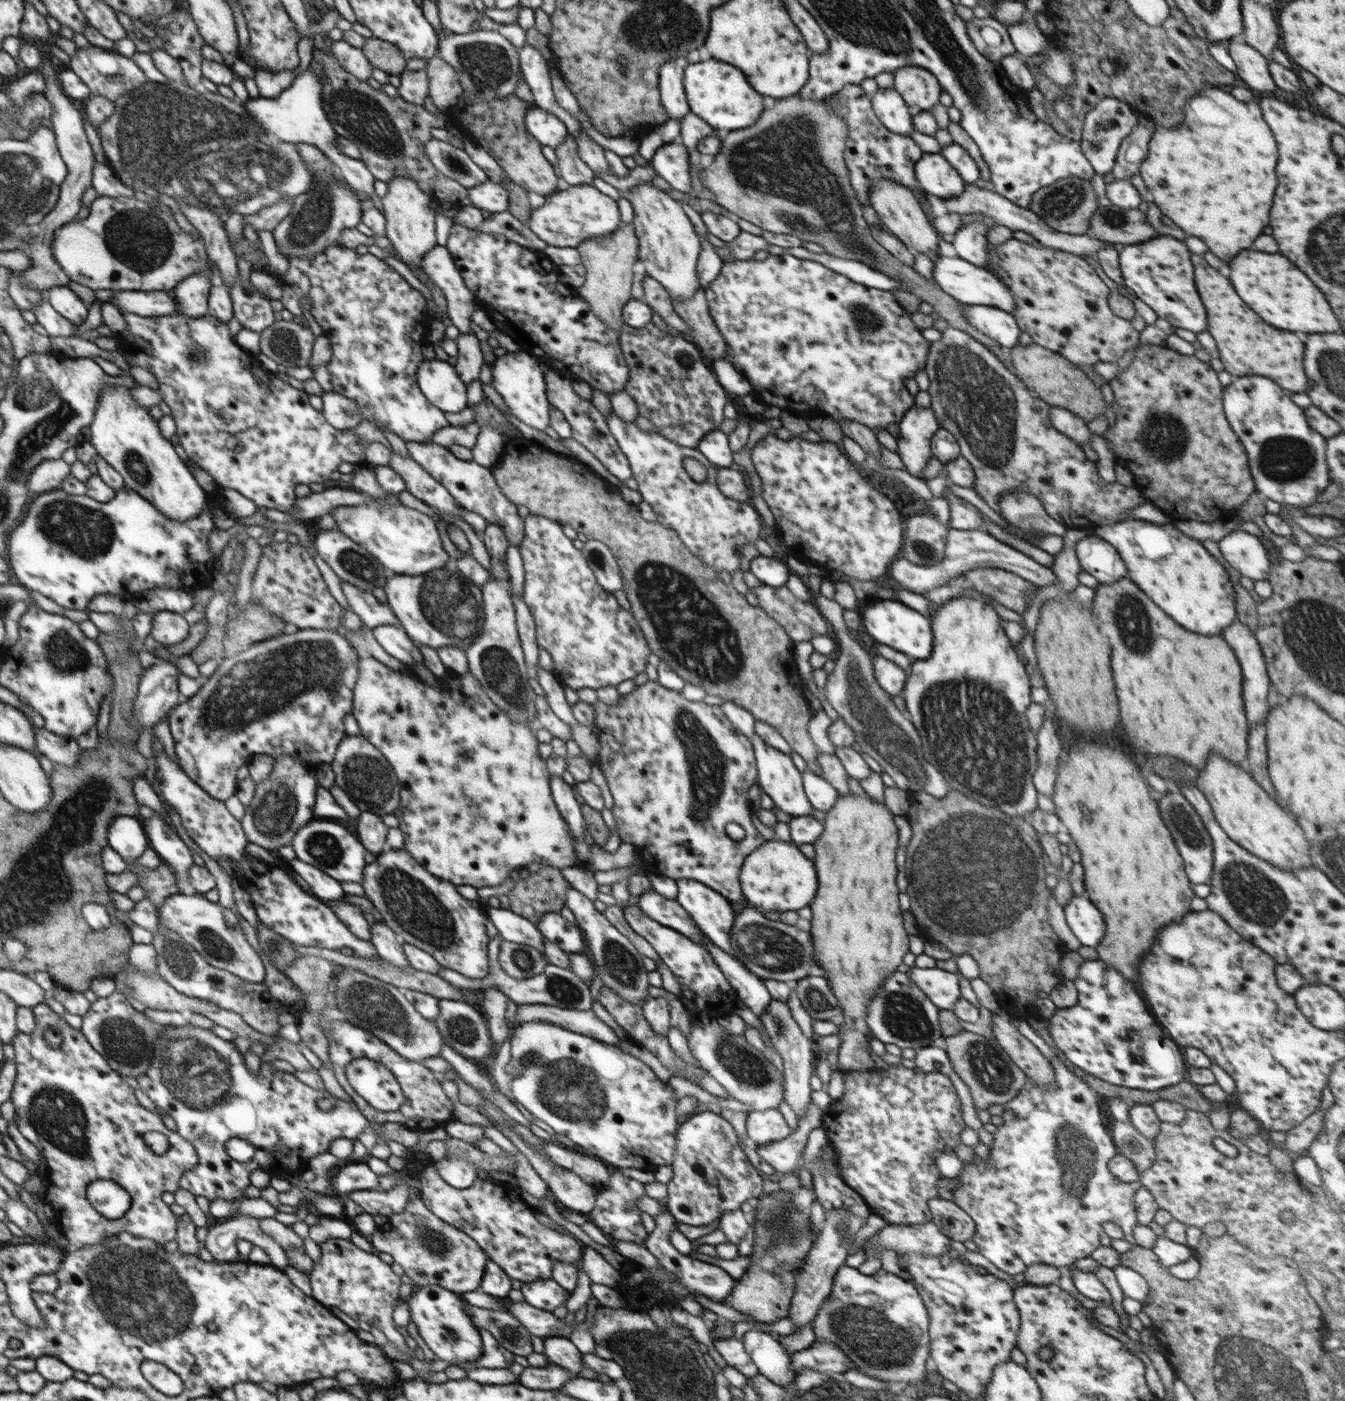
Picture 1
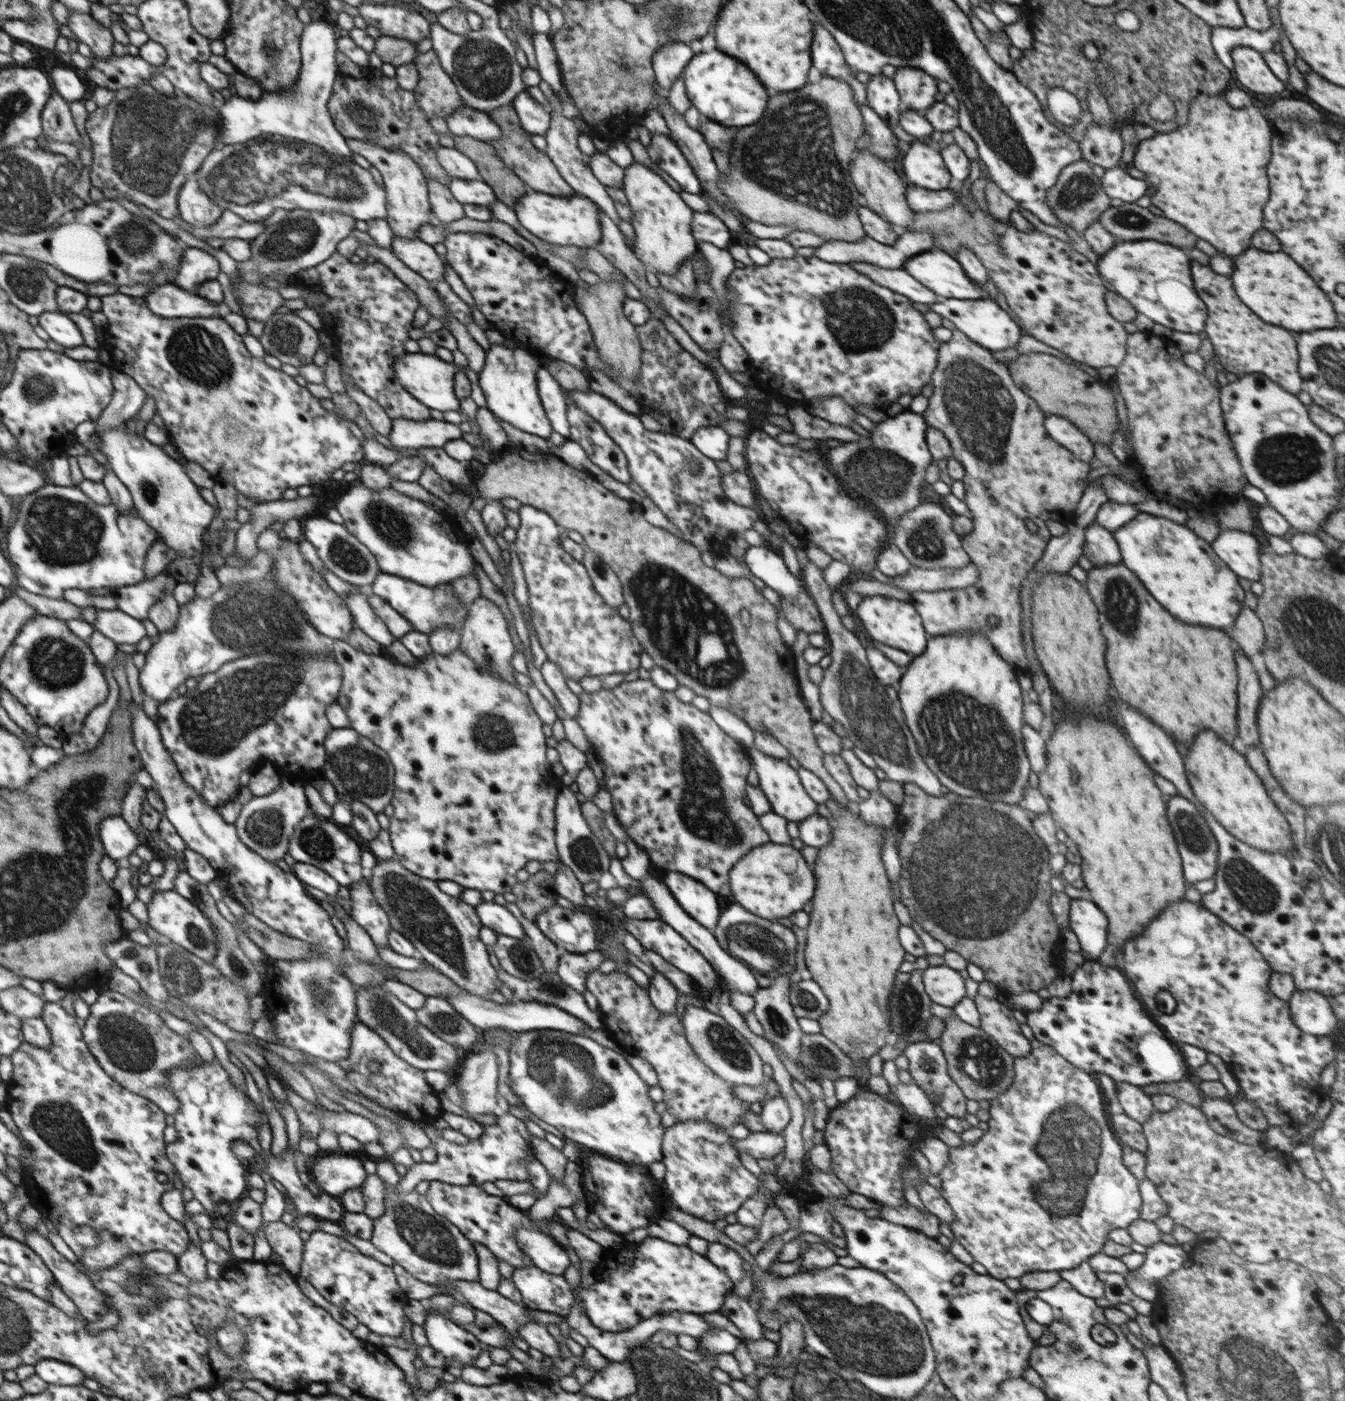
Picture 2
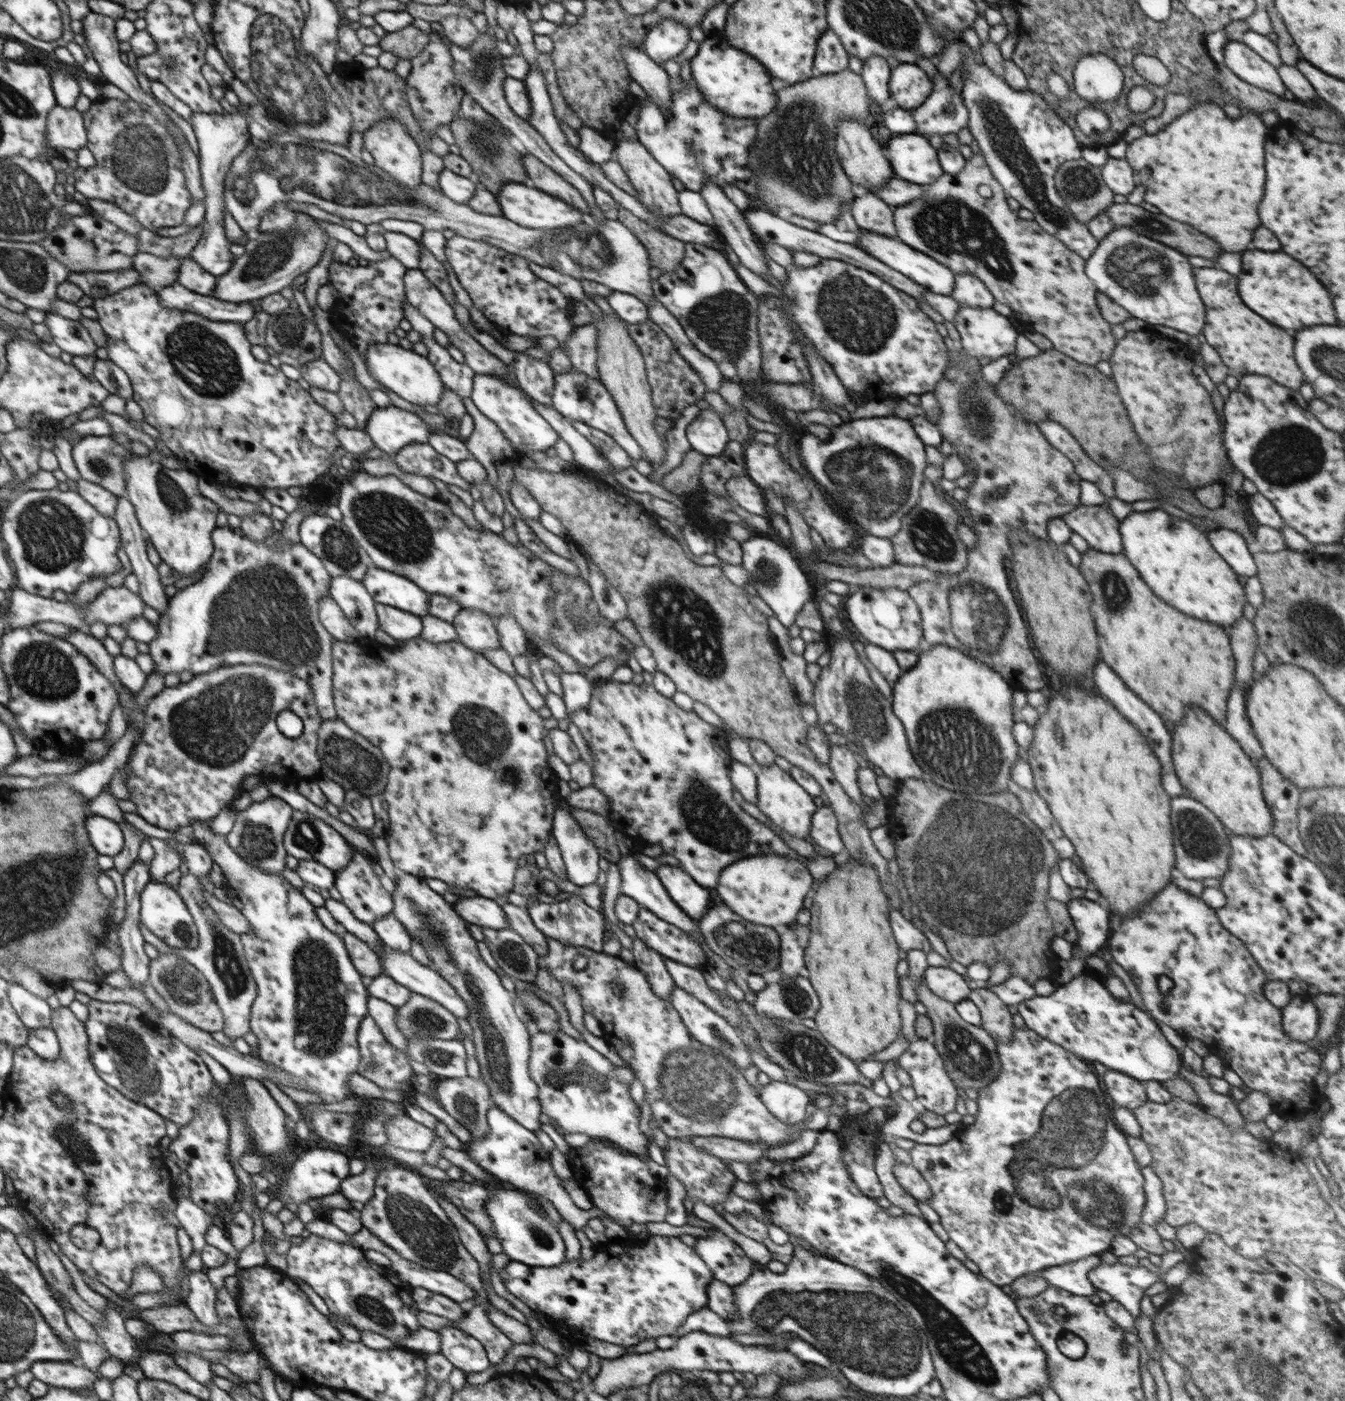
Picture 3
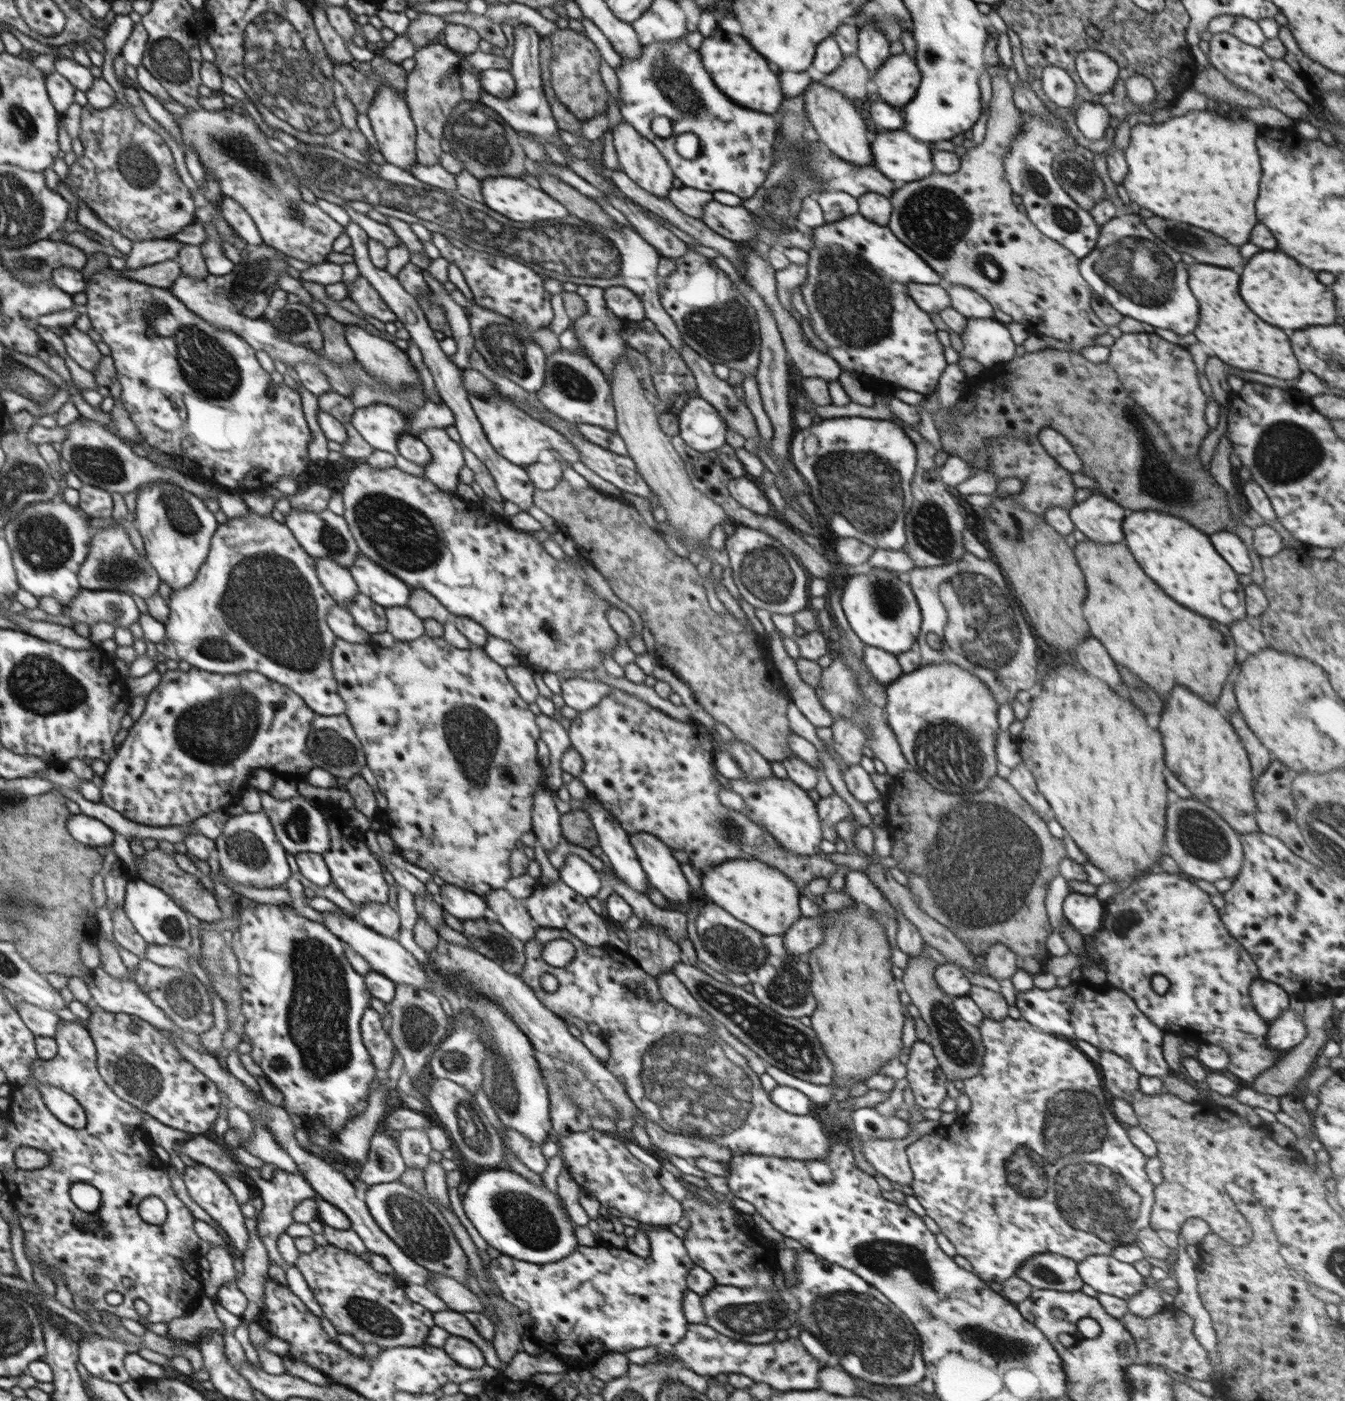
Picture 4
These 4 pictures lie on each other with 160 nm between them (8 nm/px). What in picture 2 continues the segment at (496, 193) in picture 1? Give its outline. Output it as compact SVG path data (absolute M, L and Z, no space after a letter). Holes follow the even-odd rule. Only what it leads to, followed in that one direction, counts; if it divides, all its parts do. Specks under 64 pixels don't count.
M451 177L448 184L451 196L459 203L464 205L488 206L496 203L496 196L492 188L481 178L476 180L462 180L461 178Z

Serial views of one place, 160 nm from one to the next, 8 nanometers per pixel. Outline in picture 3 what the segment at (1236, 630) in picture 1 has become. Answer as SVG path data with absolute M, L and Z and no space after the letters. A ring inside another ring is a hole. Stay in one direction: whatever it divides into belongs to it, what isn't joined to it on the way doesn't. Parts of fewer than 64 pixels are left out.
M1234 686L1230 700L1228 700L1228 714L1226 714L1225 729L1238 742L1242 750L1253 760L1264 757L1264 751L1256 738L1246 710L1246 690Z

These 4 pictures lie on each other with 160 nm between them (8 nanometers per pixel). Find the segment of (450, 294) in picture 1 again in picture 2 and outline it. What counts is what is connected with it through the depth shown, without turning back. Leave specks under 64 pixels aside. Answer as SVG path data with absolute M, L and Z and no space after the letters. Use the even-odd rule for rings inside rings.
M395 237L391 242L395 255L414 272L423 276L429 282L445 280L445 266L440 248L426 244L416 238Z

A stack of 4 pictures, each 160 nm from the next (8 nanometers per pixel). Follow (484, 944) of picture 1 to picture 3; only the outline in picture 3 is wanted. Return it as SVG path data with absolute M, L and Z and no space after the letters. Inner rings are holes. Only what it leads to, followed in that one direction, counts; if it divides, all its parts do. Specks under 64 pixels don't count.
M399 872L391 895L394 903L391 913L395 919L427 950L439 975L467 1002L466 1020L473 1029L476 1060L494 1105L532 1132L542 1124L553 1124L551 1118L541 1112L538 1085L530 1078L532 1031L528 1031L528 1026L515 1014L514 994L502 987L498 973L482 959L477 941L468 931L470 924L441 894L434 892L424 878Z

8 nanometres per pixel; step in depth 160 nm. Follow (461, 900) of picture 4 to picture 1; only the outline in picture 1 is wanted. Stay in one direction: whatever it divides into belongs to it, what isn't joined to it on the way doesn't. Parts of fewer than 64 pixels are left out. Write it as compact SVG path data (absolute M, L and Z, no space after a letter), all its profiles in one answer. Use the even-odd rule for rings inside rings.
M485 906L487 918L490 918L503 940L527 944L543 951L545 937L532 921L514 913L510 909Z

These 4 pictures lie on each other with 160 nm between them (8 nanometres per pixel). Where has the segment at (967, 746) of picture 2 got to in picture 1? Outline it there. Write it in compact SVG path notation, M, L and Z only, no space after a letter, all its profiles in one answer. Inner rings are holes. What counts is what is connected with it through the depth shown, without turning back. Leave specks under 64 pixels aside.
M967 589L966 594L952 598L949 602L942 605L938 614L931 616L931 627L933 632L933 649L931 655L924 660L915 660L910 668L910 676L906 680L906 690L904 690L904 698L906 698L906 706L911 721L914 722L920 738L922 738L922 752L927 762L936 769L942 776L943 782L948 783L952 789L965 794L967 798L974 799L980 804L999 808L1000 811L1010 817L1024 817L1026 813L1036 811L1038 807L1038 792L1033 785L1033 774L1036 772L1040 764L1036 750L1036 736L1030 730L1028 722L1026 722L1026 708L1032 701L1030 700L1030 680L1026 674L1026 663L1018 656L1016 645L1008 639L1006 630L1004 629L1007 620L998 616L998 612L990 606L990 601L994 600L988 594L982 594L976 589Z

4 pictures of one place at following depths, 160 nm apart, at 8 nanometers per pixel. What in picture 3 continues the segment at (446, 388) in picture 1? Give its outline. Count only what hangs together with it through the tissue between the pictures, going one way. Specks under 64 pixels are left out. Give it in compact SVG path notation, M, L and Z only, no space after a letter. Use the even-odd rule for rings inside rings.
M389 343L370 345L364 362L372 378L412 404L422 407L426 404L435 406L440 402L443 391L446 389L428 357L417 354L412 349L404 349L400 345L393 346Z

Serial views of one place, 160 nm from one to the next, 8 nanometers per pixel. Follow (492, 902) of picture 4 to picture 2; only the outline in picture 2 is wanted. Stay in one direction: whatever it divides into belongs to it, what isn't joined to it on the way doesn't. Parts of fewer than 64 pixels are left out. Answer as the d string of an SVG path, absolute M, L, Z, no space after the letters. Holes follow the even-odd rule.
M506 902L504 905L521 924L525 930L526 937L531 940L534 952L542 961L544 970L547 973L556 973L559 965L560 954L556 945L539 928L535 921L526 918L516 903Z

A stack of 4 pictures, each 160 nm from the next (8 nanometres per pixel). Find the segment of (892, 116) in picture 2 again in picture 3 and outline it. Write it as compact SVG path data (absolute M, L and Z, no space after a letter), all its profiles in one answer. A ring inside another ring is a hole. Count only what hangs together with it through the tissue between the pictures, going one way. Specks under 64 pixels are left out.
M872 55L866 59L860 76L868 90L870 102L875 101L881 106L891 97L888 90L890 74L890 66L882 56Z

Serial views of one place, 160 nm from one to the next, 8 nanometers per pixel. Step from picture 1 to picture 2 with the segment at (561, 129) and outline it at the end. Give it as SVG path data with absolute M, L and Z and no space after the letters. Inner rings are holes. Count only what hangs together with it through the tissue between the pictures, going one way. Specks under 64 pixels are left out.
M528 90L520 92L520 95L512 101L512 106L516 109L520 125L525 132L543 137L548 133L551 114L545 106L530 97Z

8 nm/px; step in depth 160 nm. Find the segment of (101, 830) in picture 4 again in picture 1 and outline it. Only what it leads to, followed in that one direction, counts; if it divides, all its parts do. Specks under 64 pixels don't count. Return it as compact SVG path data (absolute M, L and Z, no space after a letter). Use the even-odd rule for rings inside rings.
M119 817L109 830L110 846L126 860L135 860L146 848L146 836L142 820L138 817Z

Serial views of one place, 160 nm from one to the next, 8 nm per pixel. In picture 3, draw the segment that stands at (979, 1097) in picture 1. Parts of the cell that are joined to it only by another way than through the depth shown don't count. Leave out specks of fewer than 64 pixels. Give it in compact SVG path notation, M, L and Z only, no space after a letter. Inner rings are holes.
M923 980L917 984L916 992L919 1002L922 1002L928 1010L927 1015L934 1028L931 1041L940 1054L952 1083L964 1090L974 1088L980 1091L988 1087L988 1084L998 1077L998 1072L1001 1070L1000 1058L996 1052L996 1041L984 1028L964 1021L955 1010L955 1005L936 996Z

